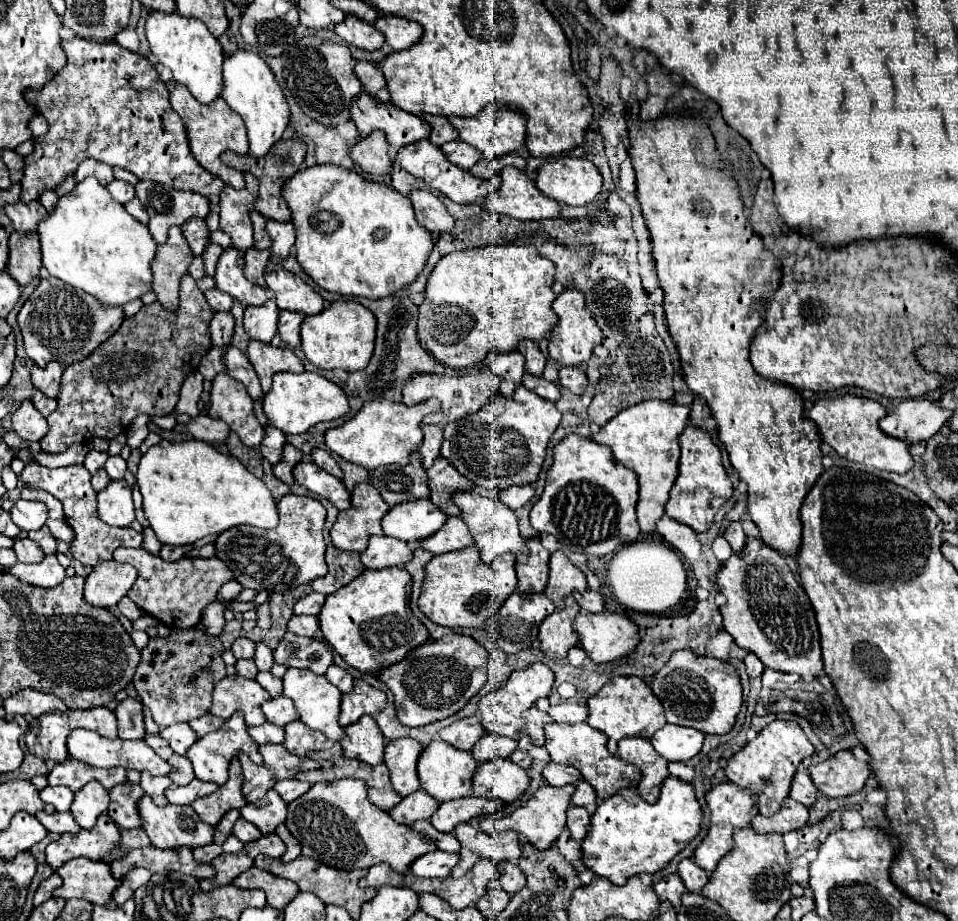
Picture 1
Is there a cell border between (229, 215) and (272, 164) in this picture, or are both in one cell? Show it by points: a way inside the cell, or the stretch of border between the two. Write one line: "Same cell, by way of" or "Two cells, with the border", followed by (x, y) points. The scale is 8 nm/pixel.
Two cells, with the border (244, 173), (253, 174), (258, 179), (259, 182), (259, 196), (256, 198), (256, 201), (254, 202), (253, 209)

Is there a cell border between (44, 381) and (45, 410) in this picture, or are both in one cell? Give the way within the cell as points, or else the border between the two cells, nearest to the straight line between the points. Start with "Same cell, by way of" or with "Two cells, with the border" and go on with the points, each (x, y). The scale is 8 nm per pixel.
Two cells, with the border (35, 389), (40, 390), (40, 392), (43, 392), (44, 394), (46, 394), (46, 396), (56, 399)

